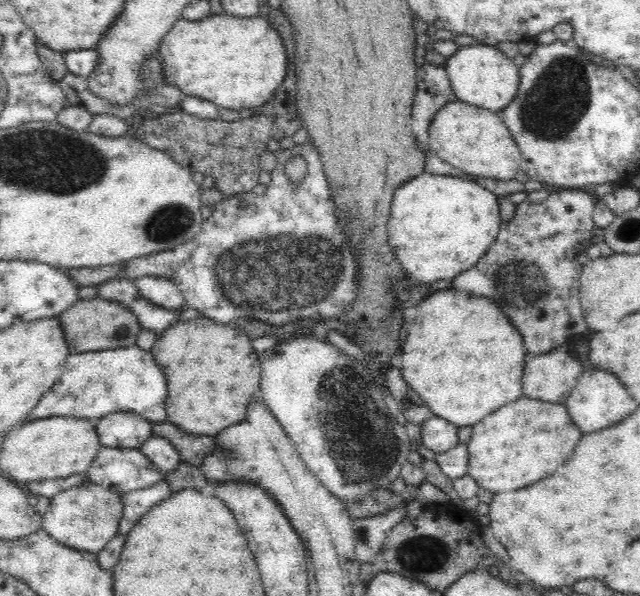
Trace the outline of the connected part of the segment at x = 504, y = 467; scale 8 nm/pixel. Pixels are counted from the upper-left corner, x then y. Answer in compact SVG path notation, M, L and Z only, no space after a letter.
M527 396L502 406L471 427L471 436L466 444L467 476L474 478L478 487L492 494L520 490L554 474L582 438L580 430L572 424L565 404L549 404Z

